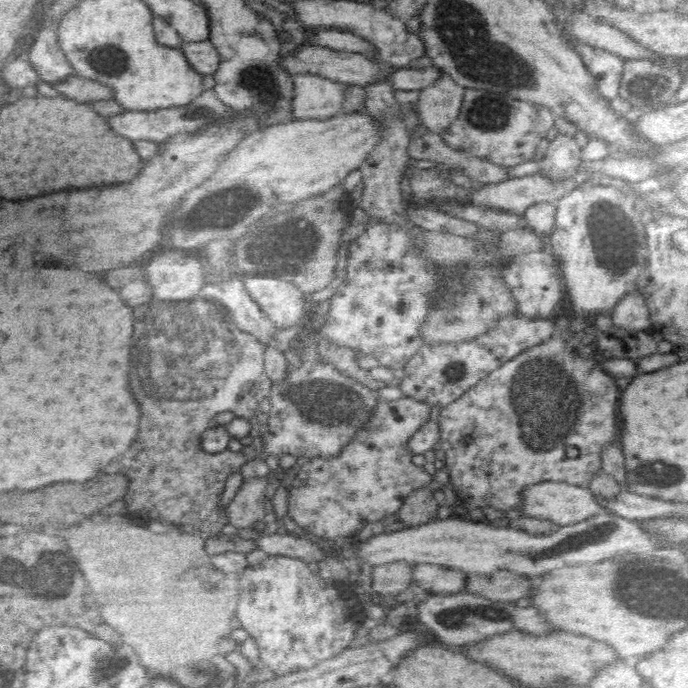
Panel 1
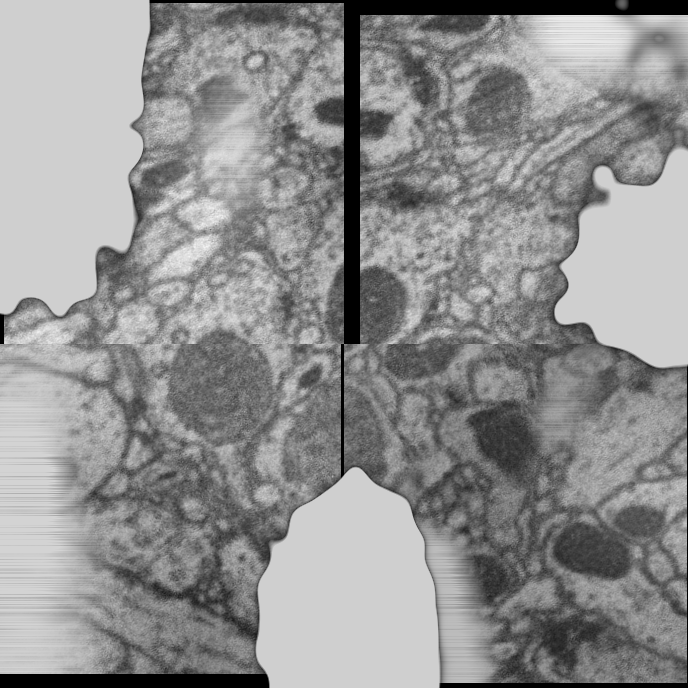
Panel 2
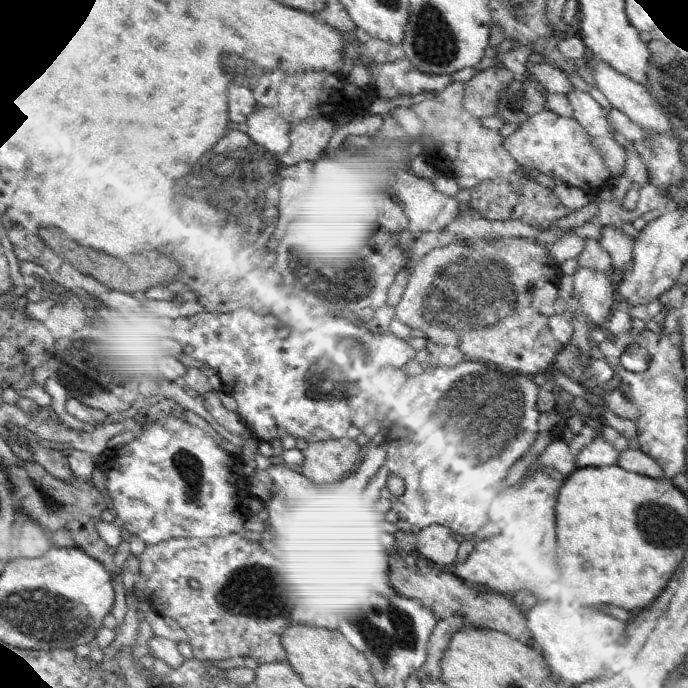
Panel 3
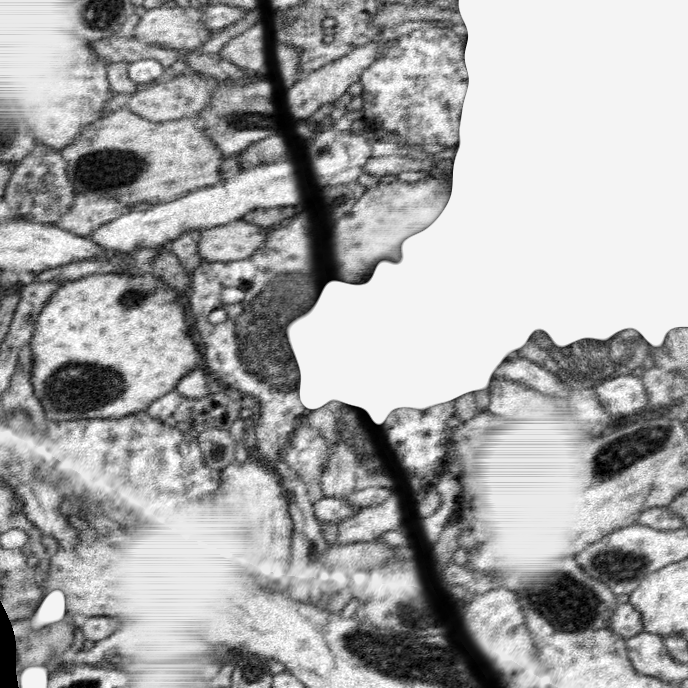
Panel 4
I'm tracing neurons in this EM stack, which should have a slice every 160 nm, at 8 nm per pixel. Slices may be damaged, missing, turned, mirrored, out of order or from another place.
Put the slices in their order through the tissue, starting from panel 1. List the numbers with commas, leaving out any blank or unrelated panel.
1, 4, 2, 3

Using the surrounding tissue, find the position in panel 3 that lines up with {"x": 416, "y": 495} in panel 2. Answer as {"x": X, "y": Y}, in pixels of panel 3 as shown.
{"x": 468, "y": 200}

